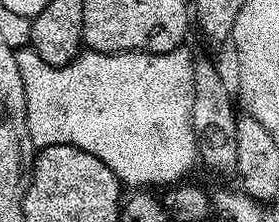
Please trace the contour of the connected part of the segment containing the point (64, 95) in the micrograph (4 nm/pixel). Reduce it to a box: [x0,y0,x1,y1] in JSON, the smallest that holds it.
[16,48,197,188]

